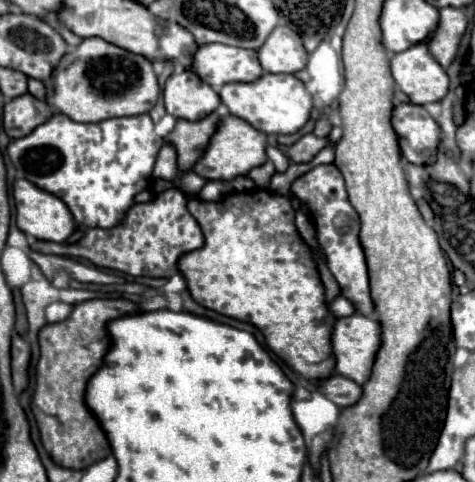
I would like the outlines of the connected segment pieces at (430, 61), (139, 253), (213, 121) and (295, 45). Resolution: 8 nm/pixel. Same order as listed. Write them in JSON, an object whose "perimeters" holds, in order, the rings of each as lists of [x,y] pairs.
{"perimeters":[[[[416,44],[390,58],[390,70],[396,86],[412,104],[438,102],[448,92],[448,76],[444,68],[430,56],[428,46]]],[[[168,188],[146,204],[134,204],[124,220],[114,228],[90,228],[78,242],[44,242],[32,240],[30,246],[36,252],[60,254],[68,258],[86,258],[98,268],[118,270],[130,276],[150,276],[150,278],[170,278],[178,272],[176,262],[182,254],[192,252],[204,244],[202,230],[198,222],[186,208],[186,196],[178,188]]],[[[212,112],[204,120],[196,120],[196,122],[178,120],[176,122],[174,130],[170,132],[170,136],[166,136],[164,142],[176,148],[176,154],[178,154],[176,164],[180,170],[190,170],[196,164],[196,160],[202,156],[204,148],[208,146],[210,136],[216,130],[218,118],[220,116]]],[[[276,26],[258,48],[258,60],[264,72],[294,74],[306,66],[308,54],[288,26]]]]}

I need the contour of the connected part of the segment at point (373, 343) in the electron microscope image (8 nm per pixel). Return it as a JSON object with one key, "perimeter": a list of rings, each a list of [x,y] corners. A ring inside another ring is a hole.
{"perimeter":[[[352,314],[338,318],[332,330],[332,350],[334,350],[334,372],[364,384],[372,370],[376,350],[380,346],[380,326],[374,318],[364,318],[362,314]]]}

